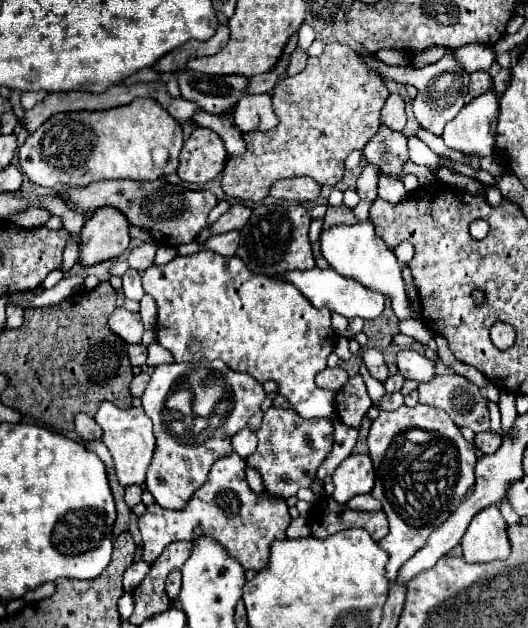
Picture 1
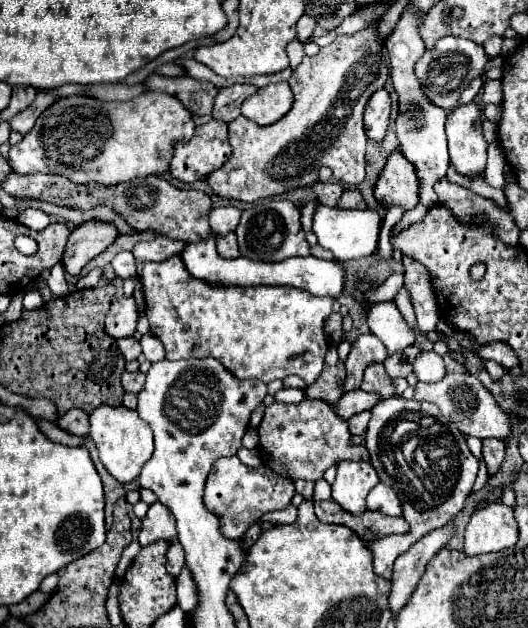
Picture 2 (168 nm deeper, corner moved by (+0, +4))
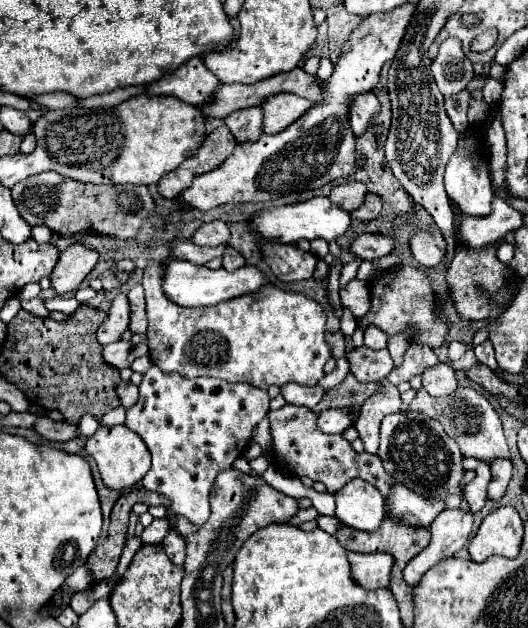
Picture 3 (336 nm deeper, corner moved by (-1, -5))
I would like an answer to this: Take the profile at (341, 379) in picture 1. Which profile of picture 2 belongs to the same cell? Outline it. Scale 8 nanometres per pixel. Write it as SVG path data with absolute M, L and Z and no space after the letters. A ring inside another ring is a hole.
M339 361L335 367L325 367L319 379L305 389L305 395L309 399L323 399L329 405L335 405L343 395L341 391L343 379L345 379L345 365Z

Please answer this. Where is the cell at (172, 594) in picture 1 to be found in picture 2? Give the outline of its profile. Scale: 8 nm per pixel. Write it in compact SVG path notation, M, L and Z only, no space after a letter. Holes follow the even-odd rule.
M173 541L173 543L169 545L169 551L167 551L167 571L169 571L173 577L177 577L177 575L181 573L183 565L185 565L183 547L181 547L179 541Z

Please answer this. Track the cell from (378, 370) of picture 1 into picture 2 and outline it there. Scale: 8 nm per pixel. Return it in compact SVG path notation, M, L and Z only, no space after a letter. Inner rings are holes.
M373 363L365 369L361 389L367 393L377 393L383 399L389 399L395 395L395 387L391 383L391 377L385 373L385 367L381 363Z

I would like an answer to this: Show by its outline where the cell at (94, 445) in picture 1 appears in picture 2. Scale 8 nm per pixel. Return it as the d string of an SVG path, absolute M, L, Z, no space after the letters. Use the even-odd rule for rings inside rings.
M40 420L37 422L39 429L52 441L69 446L82 446L85 442L85 437L75 436L63 431L57 427L54 422ZM39 423L39 424L38 424Z

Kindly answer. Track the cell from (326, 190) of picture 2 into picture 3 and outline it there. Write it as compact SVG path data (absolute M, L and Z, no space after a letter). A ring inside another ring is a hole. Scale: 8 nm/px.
M344 182L344 184L334 186L328 198L338 208L344 208L346 212L352 212L354 208L358 208L362 204L364 194L366 194L364 184L360 184L360 182Z

